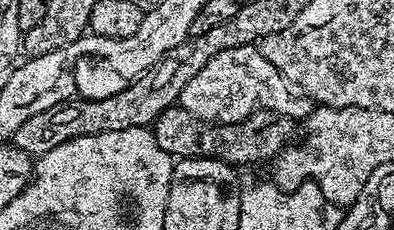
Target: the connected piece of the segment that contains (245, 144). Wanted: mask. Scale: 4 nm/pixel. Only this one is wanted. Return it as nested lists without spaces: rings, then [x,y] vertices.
[[[178,104],[168,106],[151,129],[159,148],[173,155],[174,159],[214,158],[228,166],[242,168],[241,166],[253,166],[256,162],[265,162],[268,158],[276,159],[288,146],[293,145],[293,133],[296,130],[298,133],[299,126],[286,114],[270,110],[257,110],[251,116],[231,124],[208,122],[195,116],[195,112],[187,112],[187,108]]]

